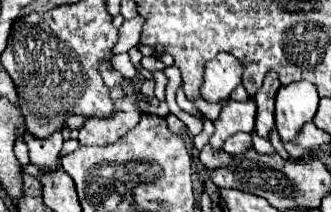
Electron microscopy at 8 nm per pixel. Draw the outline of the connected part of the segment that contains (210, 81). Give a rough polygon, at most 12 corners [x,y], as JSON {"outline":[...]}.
{"outline":[[233,54],[205,66],[201,98],[227,100],[241,84],[243,66]]}

